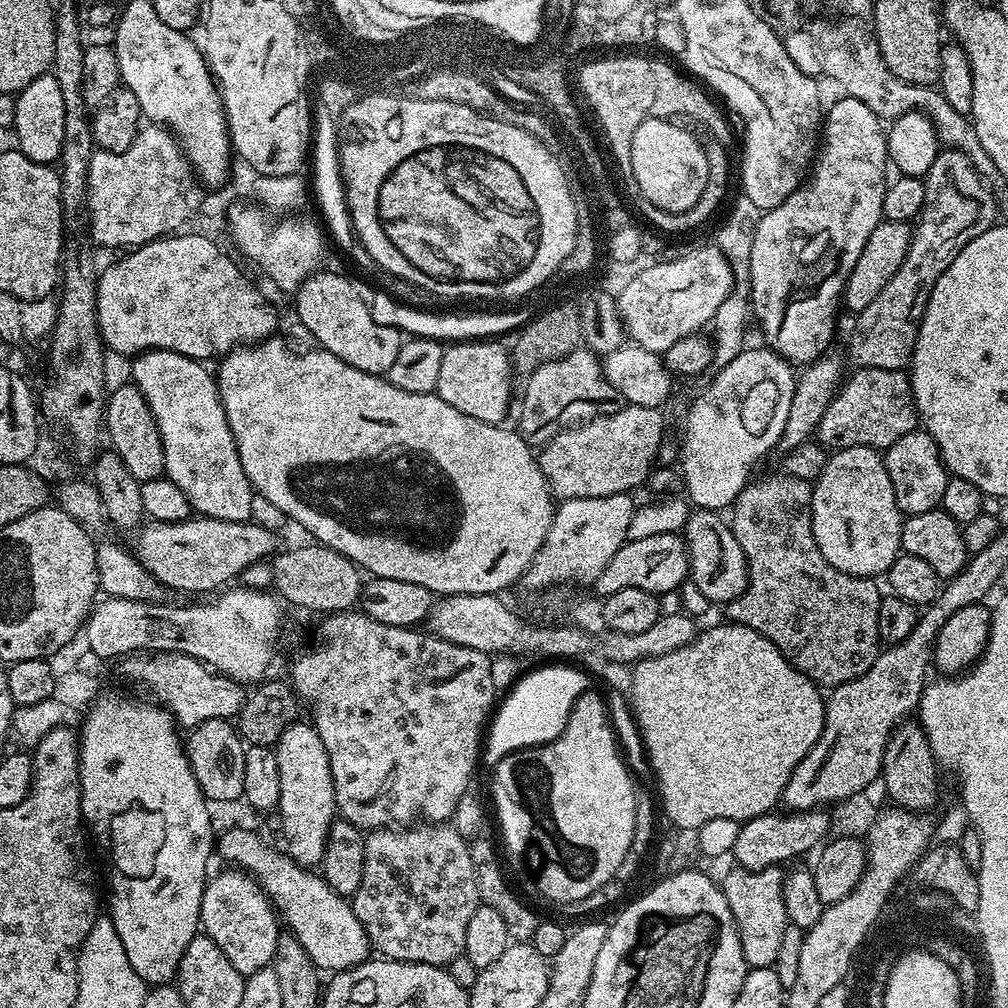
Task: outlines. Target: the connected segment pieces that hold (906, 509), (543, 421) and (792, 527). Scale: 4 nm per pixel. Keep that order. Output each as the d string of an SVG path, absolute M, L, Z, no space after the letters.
M917 430L902 434L898 442L886 449L883 458L886 474L890 474L890 482L894 486L894 498L905 517L940 508L940 499L942 494L946 494L950 473L944 467L944 459L940 457L938 446L928 432Z
M585 346L576 347L570 354L538 366L527 373L528 385L524 388L524 401L520 404L520 425L518 431L525 438L533 438L547 424L552 424L567 408L575 404L593 404L597 413L615 412L622 401L618 390L610 386L604 377L601 357Z
M779 475L753 479L736 495L736 503L731 505L732 533L746 554L748 585L741 596L726 605L727 619L734 624L750 626L750 630L758 630L758 634L770 638L798 671L810 677L821 689L831 690L866 674L880 655L878 606L882 591L875 579L851 576L826 562L812 533L812 484L802 478Z

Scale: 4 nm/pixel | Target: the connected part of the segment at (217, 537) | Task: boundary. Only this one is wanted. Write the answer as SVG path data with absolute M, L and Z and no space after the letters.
M201 515L178 521L153 519L145 523L135 536L136 561L173 593L215 593L239 578L242 570L251 564L267 561L278 548L277 533L262 526L251 522L222 522L218 518Z

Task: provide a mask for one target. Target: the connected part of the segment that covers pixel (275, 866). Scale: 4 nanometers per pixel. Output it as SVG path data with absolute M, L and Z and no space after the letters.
M228 828L224 833L218 836L218 856L224 860L229 860L229 865L243 870L260 883L260 888L268 895L272 901L273 908L276 909L279 919L286 925L287 931L302 942L302 950L310 954L310 958L316 964L317 968L328 974L344 972L353 964L363 964L370 956L370 945L368 935L358 922L354 914L351 903L345 897L339 894L326 883L323 875L295 864L287 851L271 848L262 837L256 832L251 832L248 828Z

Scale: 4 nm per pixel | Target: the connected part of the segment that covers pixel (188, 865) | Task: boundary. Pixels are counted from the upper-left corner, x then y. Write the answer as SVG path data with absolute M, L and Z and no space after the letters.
M104 696L95 701L87 709L88 721L79 725L80 737L80 793L82 794L82 814L84 823L96 835L100 848L108 852L108 868L112 871L112 912L110 918L114 922L114 930L118 930L118 938L122 938L122 946L126 950L126 958L130 958L130 966L134 966L134 974L144 980L145 985L159 986L172 984L177 979L182 954L186 954L186 946L201 931L200 907L204 885L209 879L208 859L214 856L214 832L212 836L212 816L208 813L209 801L204 799L204 791L194 778L194 770L190 770L190 762L185 741L178 731L177 725L164 708L149 699L130 700L126 696Z

